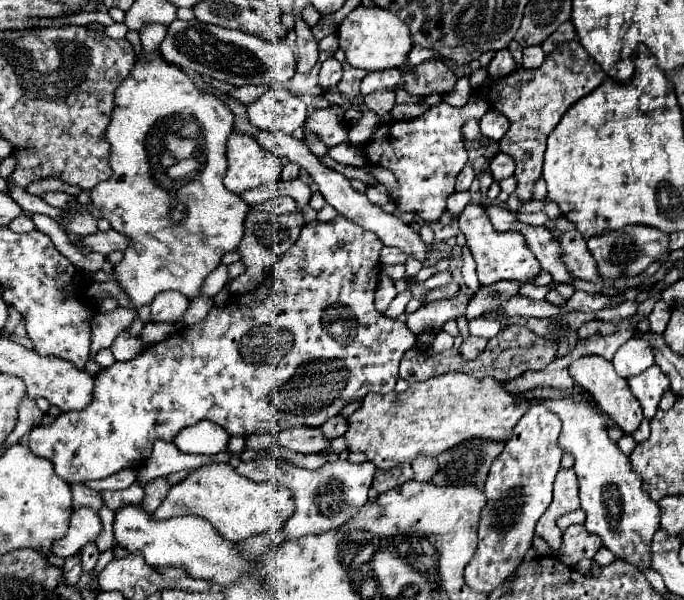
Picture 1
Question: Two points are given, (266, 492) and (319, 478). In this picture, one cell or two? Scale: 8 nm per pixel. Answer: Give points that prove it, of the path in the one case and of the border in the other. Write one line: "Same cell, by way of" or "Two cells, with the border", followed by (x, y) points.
Two cells, with the border (237, 468), (239, 474), (242, 474), (251, 481), (255, 481), (255, 483), (275, 483), (291, 491), (294, 498), (295, 511), (290, 518), (286, 519)

